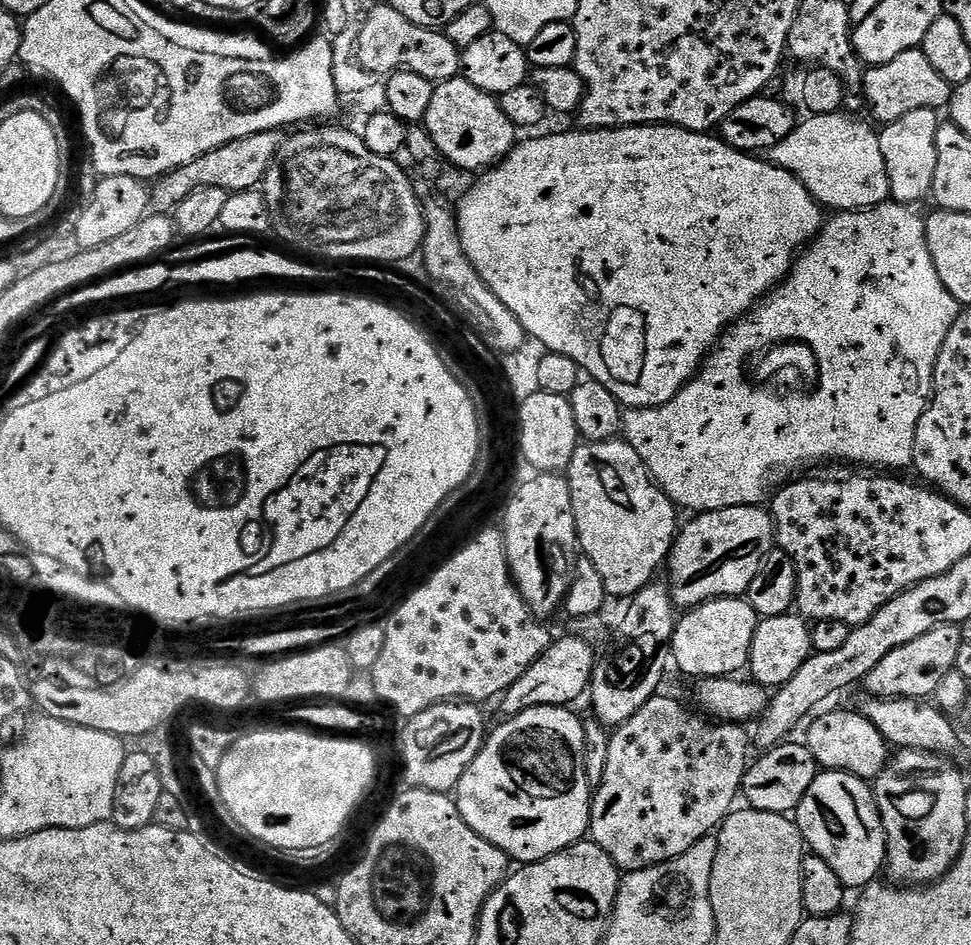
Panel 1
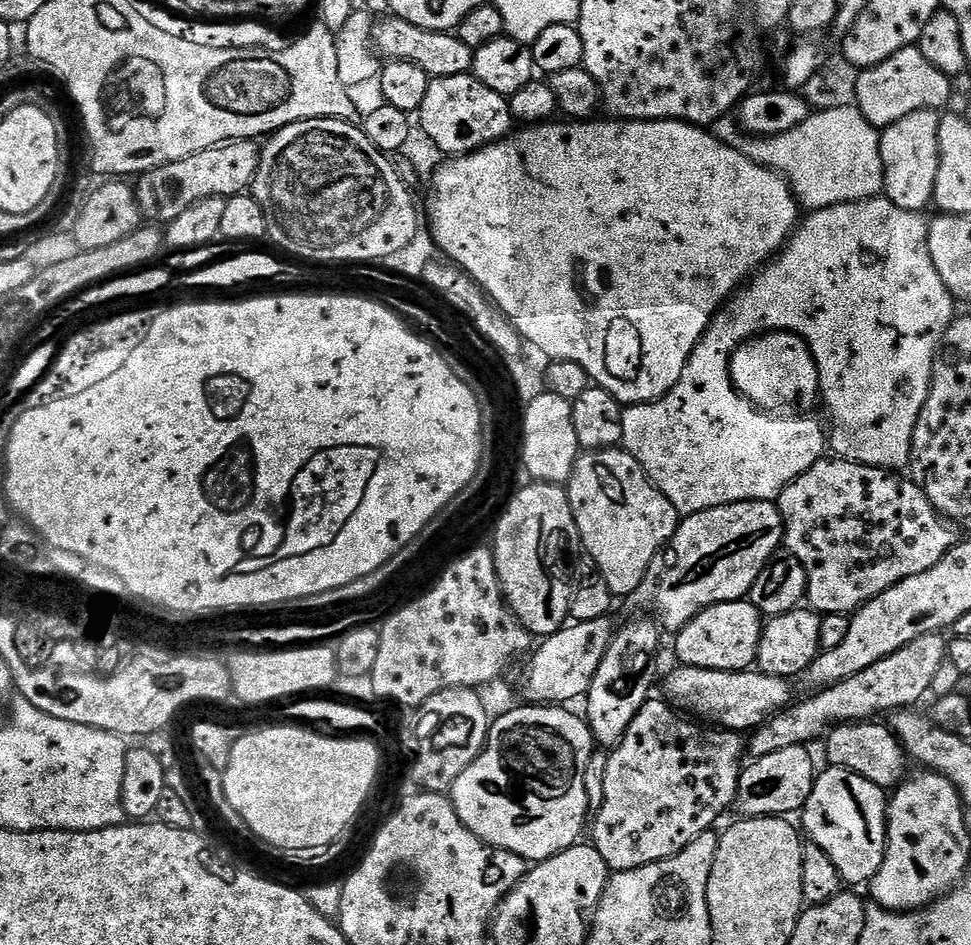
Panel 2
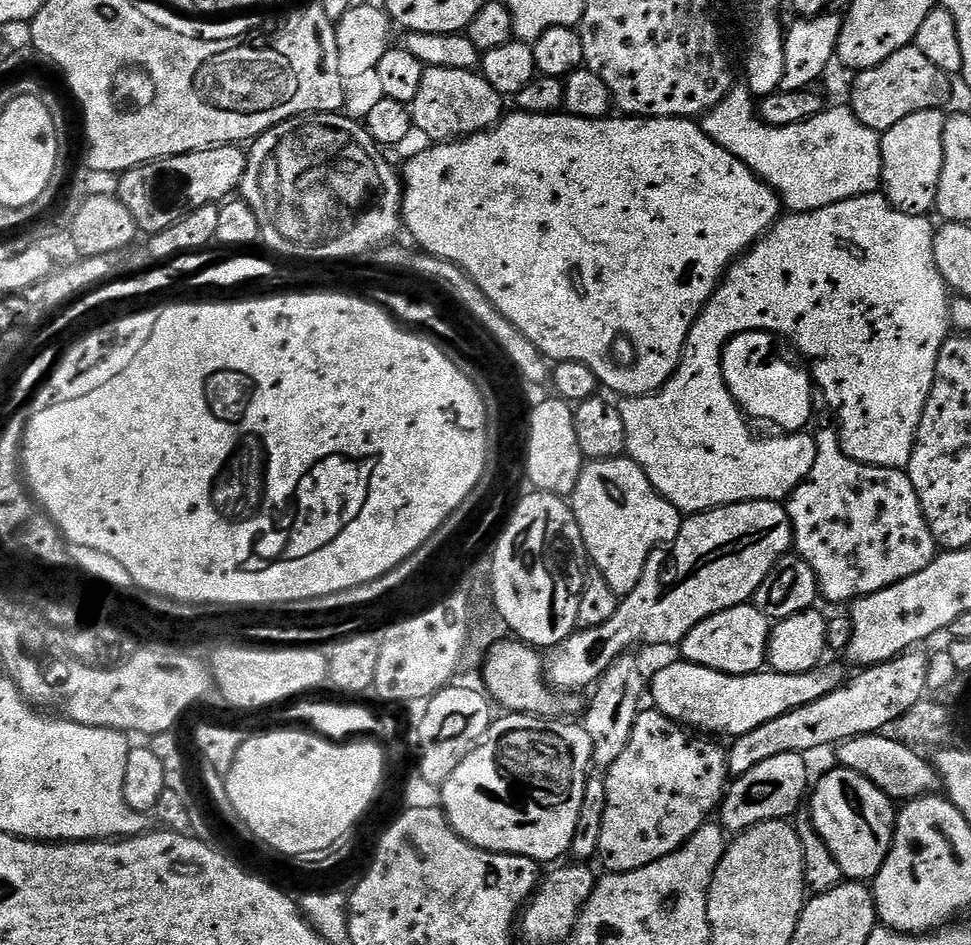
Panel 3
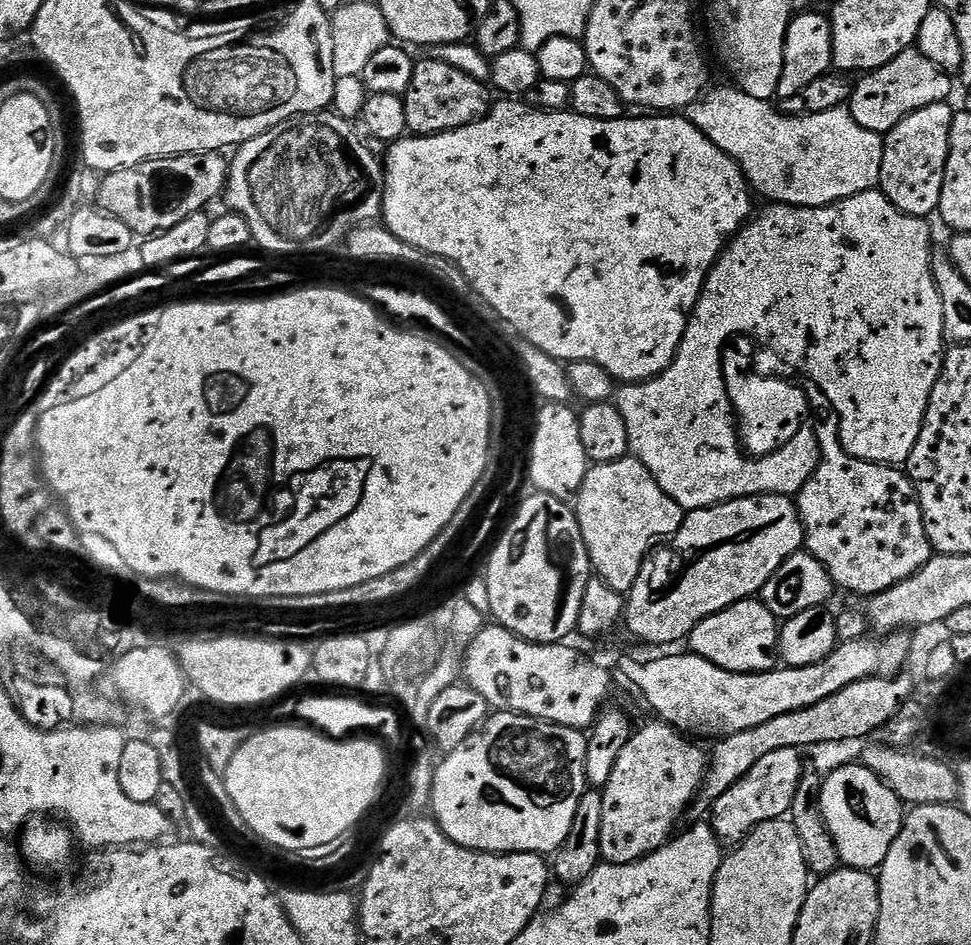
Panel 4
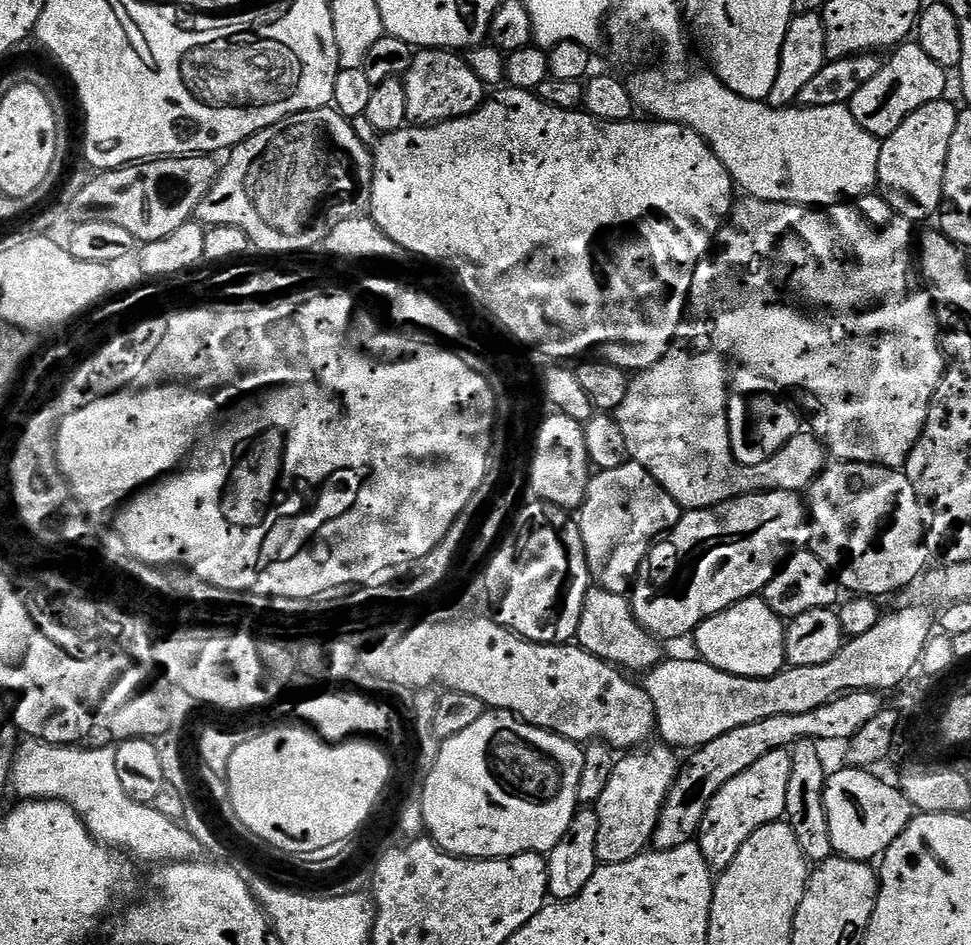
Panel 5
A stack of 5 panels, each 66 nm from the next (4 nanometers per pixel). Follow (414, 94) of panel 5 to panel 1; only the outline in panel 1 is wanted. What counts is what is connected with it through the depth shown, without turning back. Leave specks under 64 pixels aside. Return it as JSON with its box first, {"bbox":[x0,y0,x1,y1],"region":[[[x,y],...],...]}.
{"bbox":[422,75,518,173],"region":[[[463,75],[435,85],[434,98],[430,98],[430,110],[426,110],[422,126],[430,134],[437,153],[464,172],[479,173],[495,165],[518,143],[518,129],[502,114],[499,99],[486,94],[486,90],[478,90]]]}

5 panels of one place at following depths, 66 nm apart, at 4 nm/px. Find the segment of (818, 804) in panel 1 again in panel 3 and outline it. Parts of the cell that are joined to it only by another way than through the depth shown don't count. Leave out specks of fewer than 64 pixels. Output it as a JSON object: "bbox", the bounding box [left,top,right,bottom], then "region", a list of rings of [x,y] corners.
{"bbox":[810,766,898,882],"region":[[[839,766],[815,781],[810,804],[811,800],[812,825],[826,842],[830,854],[834,854],[838,866],[842,866],[845,877],[852,882],[875,878],[886,862],[892,848],[892,835],[896,832],[898,812],[894,801],[862,774]]]}

